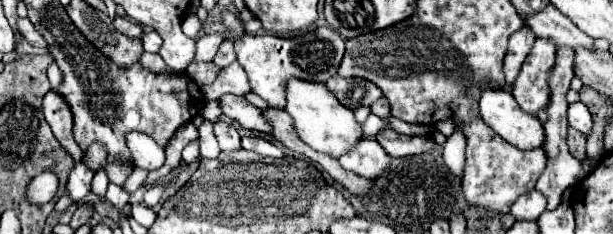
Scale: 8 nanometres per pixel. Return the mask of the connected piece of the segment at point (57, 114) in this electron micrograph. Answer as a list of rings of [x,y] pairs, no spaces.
[[[48,92],[44,96],[44,116],[52,126],[52,132],[60,140],[62,147],[70,152],[76,162],[80,161],[82,151],[74,142],[74,116],[64,96],[60,96],[58,92]]]

